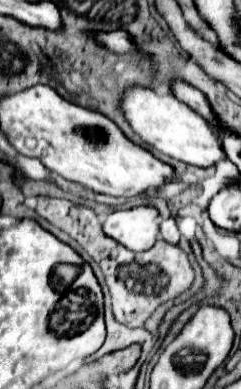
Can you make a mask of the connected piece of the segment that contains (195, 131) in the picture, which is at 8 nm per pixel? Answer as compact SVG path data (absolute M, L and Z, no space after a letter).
M129 88L125 92L125 100L121 104L127 122L131 128L153 148L159 152L181 160L185 164L209 168L225 158L219 138L215 136L213 126L195 110L191 110L185 102L175 96L161 96L149 88Z

